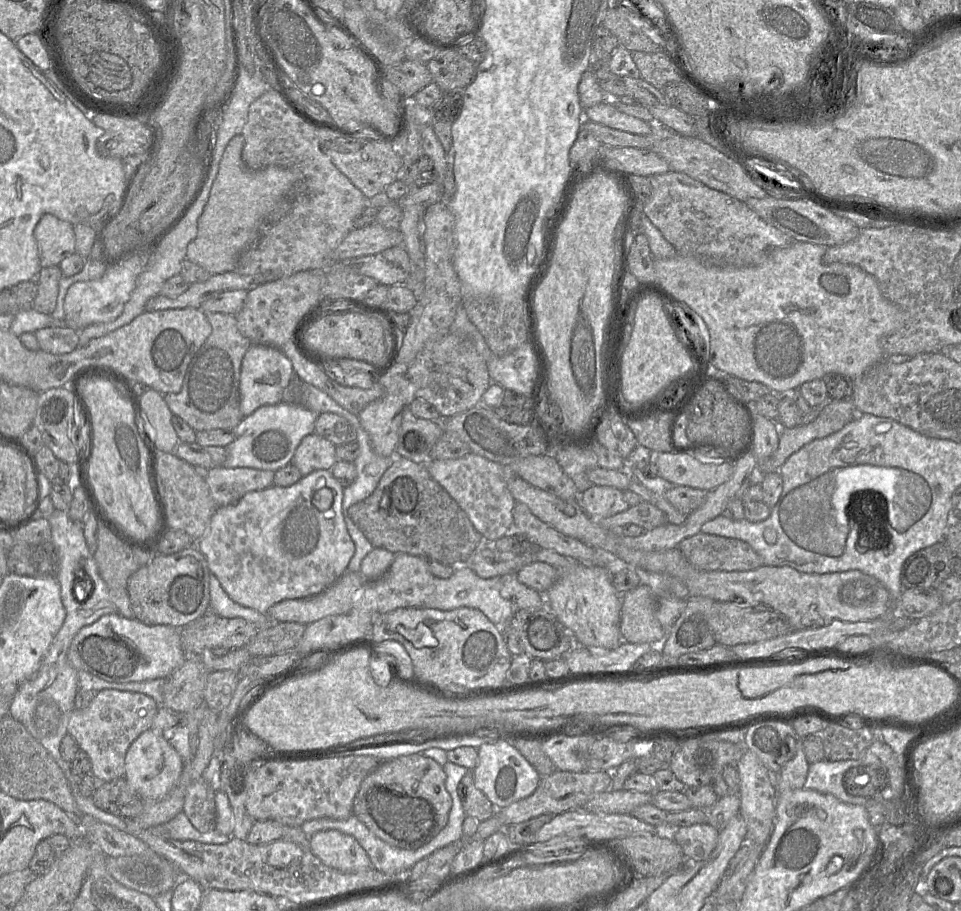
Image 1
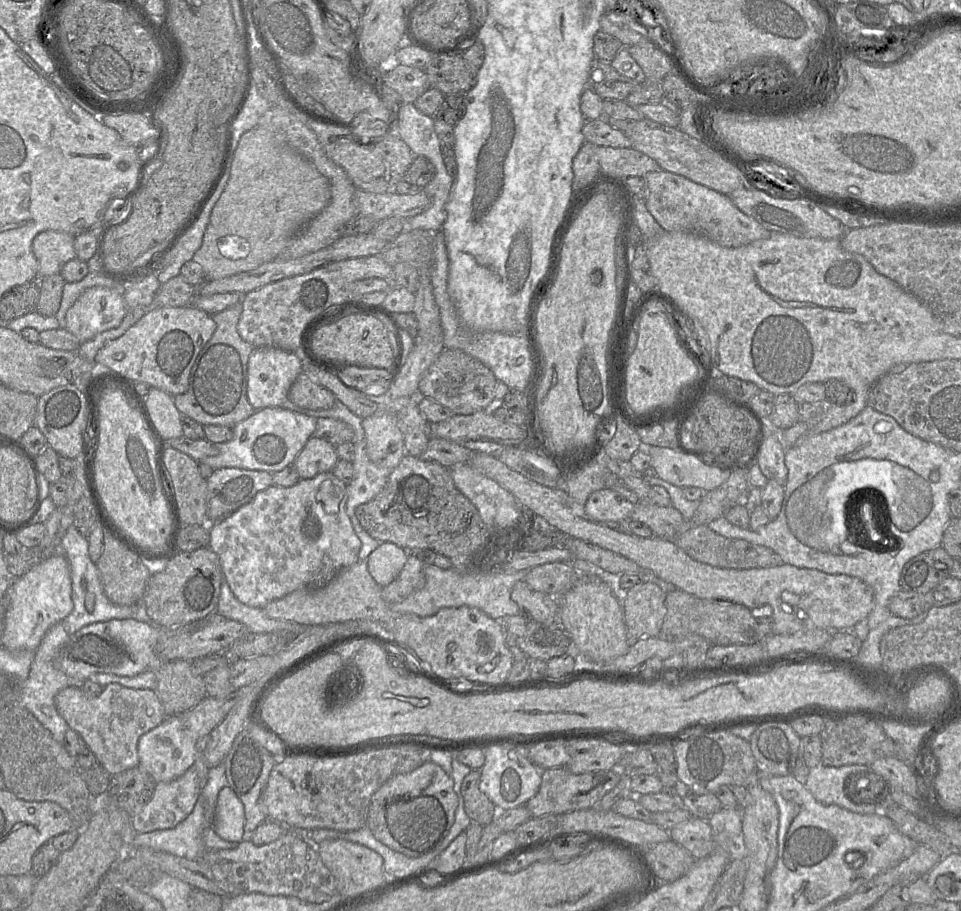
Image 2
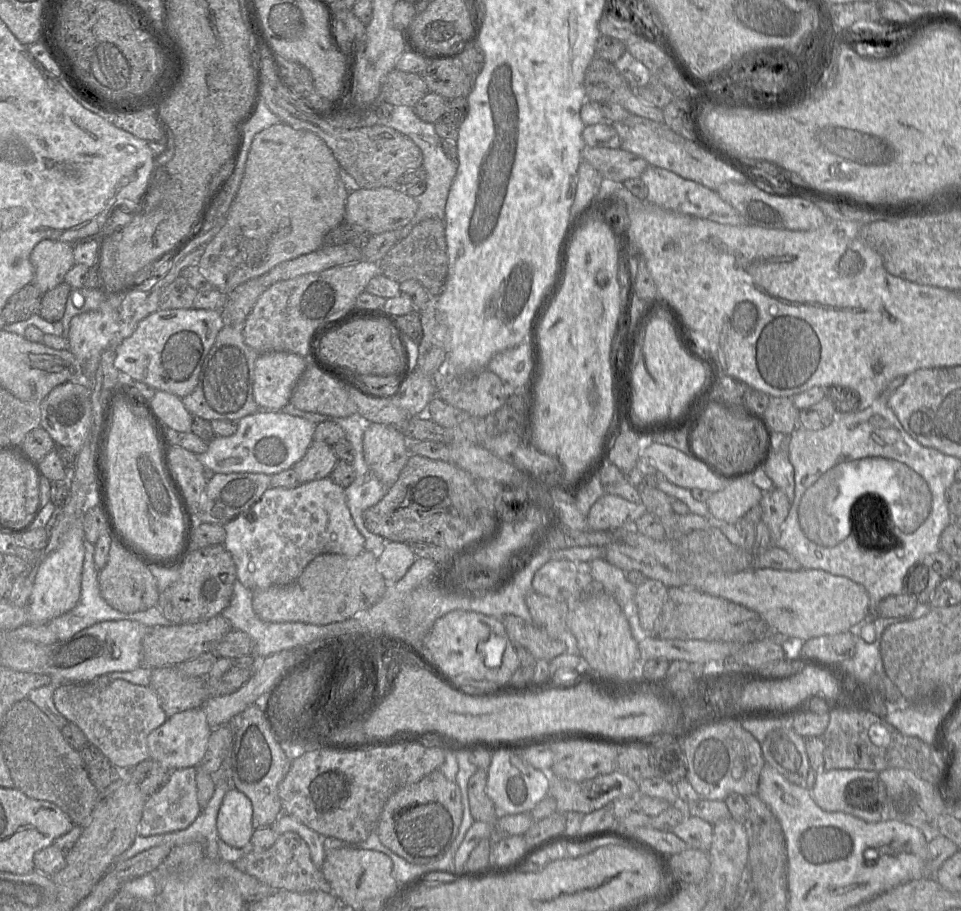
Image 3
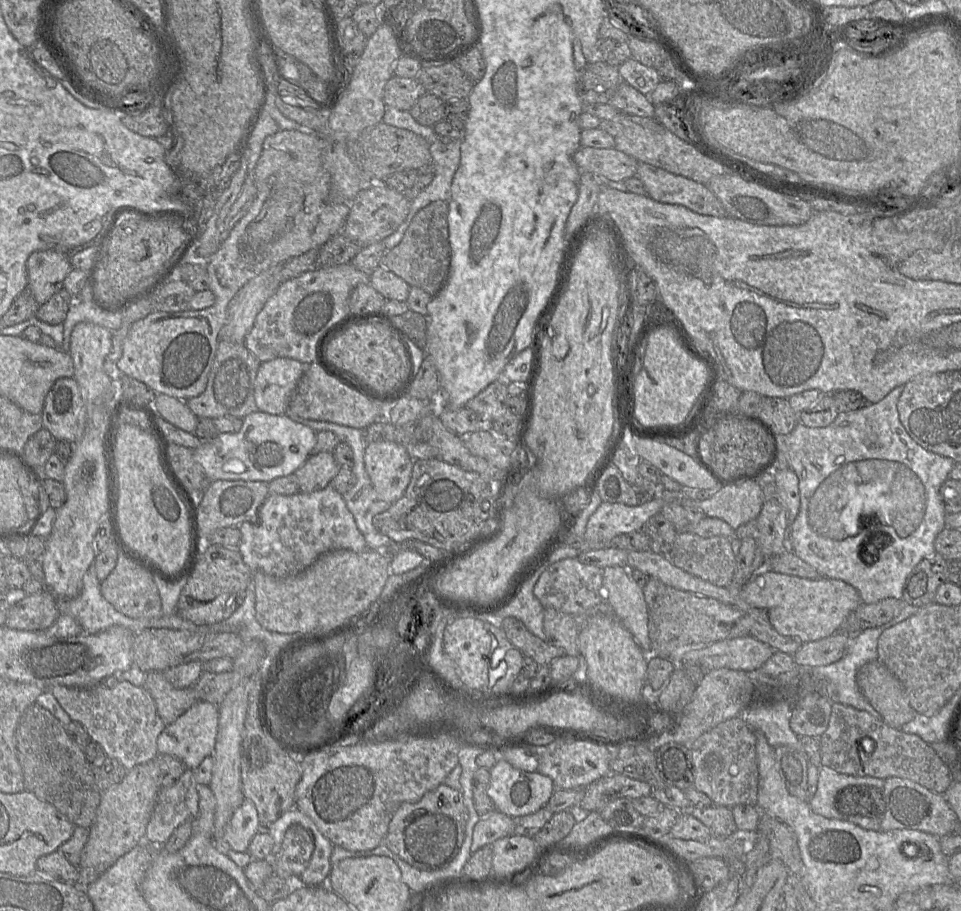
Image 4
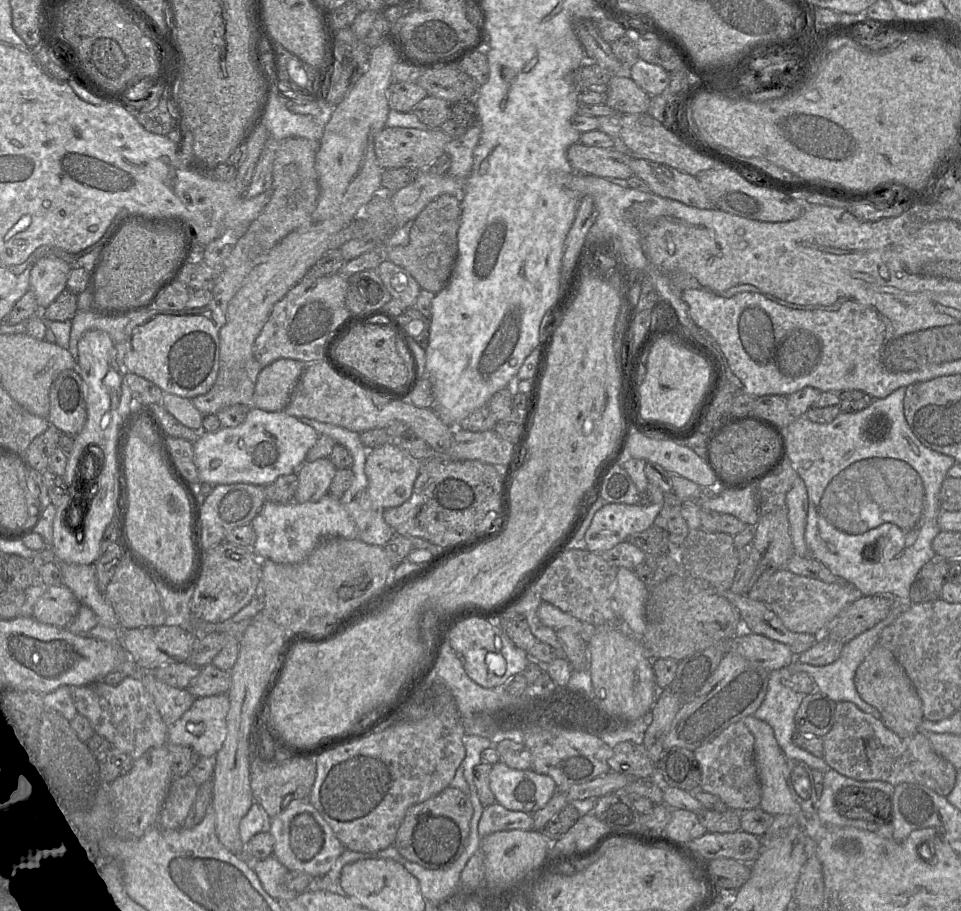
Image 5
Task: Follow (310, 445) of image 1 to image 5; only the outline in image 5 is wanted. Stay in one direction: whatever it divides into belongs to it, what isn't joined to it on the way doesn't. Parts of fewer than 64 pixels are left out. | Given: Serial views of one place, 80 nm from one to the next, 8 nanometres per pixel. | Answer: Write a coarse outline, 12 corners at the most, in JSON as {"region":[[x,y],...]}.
{"region":[[329,458],[297,469],[294,502],[328,494],[336,470]]}

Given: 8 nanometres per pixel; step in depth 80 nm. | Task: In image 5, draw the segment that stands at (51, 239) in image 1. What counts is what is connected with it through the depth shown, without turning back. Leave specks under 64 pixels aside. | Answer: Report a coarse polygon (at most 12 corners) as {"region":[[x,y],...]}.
{"region":[[40,258],[30,272],[39,310],[66,289],[72,265]]}

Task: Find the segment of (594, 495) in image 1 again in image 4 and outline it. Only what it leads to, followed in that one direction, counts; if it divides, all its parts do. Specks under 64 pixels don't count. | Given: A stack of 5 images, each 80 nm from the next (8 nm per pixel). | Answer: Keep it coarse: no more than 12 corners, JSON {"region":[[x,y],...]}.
{"region":[[664,497],[637,506],[602,502],[586,525],[589,549],[641,530]]}

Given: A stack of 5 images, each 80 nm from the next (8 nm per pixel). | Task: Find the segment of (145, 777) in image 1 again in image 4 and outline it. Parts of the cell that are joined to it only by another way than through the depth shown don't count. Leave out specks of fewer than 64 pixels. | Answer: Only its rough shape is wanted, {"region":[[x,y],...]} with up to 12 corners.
{"region":[[195,702],[157,739],[196,769],[213,755],[219,705]]}

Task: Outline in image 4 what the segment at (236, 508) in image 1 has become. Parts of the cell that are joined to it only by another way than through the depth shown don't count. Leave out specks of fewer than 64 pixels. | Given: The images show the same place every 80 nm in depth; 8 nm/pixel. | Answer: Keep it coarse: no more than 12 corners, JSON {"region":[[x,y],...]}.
{"region":[[269,494],[239,526],[251,571],[368,550],[343,496]]}

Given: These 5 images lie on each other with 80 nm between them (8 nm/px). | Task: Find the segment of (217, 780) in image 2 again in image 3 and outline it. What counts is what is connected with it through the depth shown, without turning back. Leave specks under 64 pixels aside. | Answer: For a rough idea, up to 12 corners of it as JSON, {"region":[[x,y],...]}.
{"region":[[219,779],[212,798],[186,829],[137,835],[116,861],[159,846],[198,843],[218,859],[217,815],[230,782]]}

